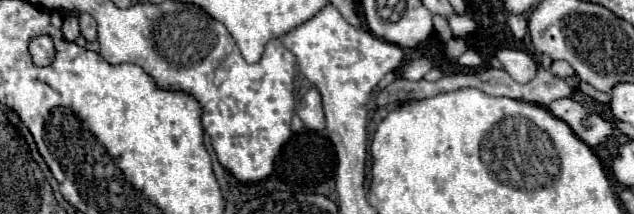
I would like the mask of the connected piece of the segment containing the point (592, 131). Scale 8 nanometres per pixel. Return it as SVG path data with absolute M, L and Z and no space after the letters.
M572 98L554 100L550 104L550 112L554 112L556 118L562 118L572 128L572 132L582 138L590 148L604 144L614 132L614 124L608 118L600 114L590 114Z

